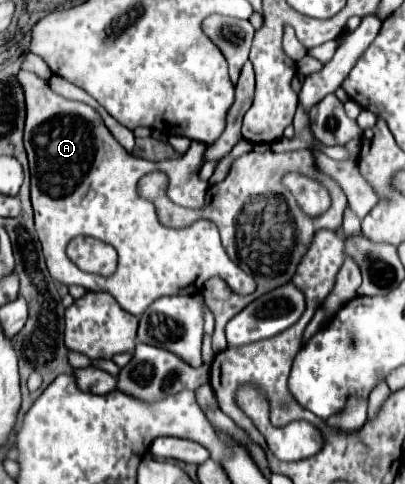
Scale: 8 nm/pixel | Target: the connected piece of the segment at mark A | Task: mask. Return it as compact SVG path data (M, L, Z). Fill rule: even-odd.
M20 71L18 81L24 87L26 93L26 129L24 129L24 147L30 161L30 173L32 173L32 207L34 207L34 219L36 219L36 231L42 241L44 257L50 275L54 281L72 287L82 285L88 291L104 291L110 293L122 309L128 313L140 317L144 309L164 295L176 295L176 293L194 293L200 291L202 285L210 277L220 277L236 293L252 293L256 289L256 281L252 275L248 275L242 267L238 267L230 257L226 255L218 227L208 219L198 219L190 227L172 229L158 221L156 205L138 193L138 182L143 173L162 171L168 177L167 196L176 205L188 207L188 209L202 209L204 195L208 189L208 181L200 179L200 167L203 163L203 155L206 145L199 141L192 141L188 151L182 156L158 161L146 161L126 151L108 131L98 111L94 111L90 105L64 99L56 95L48 81L42 81L40 77L34 77L30 71ZM76 235L88 235L94 239L100 239L108 245L112 245L118 251L118 267L110 277L100 277L96 273L80 271L68 257L66 257L66 243Z

